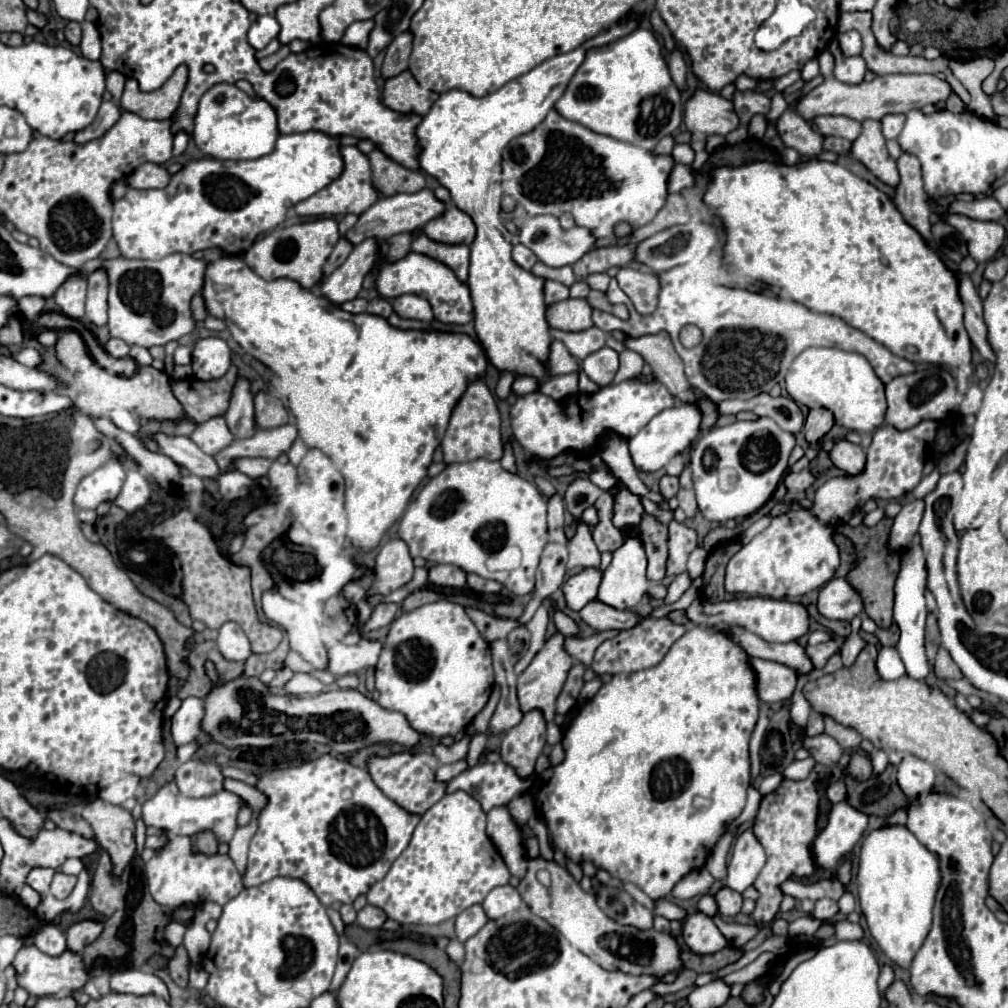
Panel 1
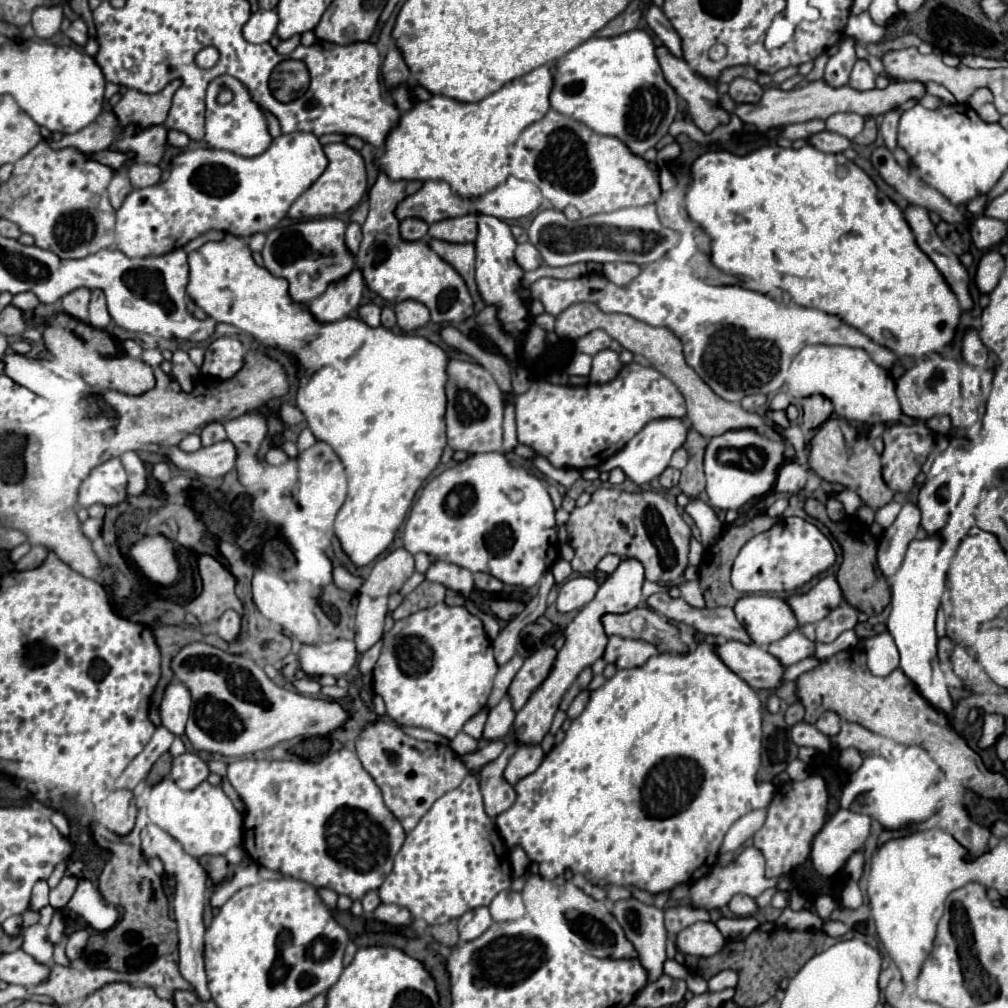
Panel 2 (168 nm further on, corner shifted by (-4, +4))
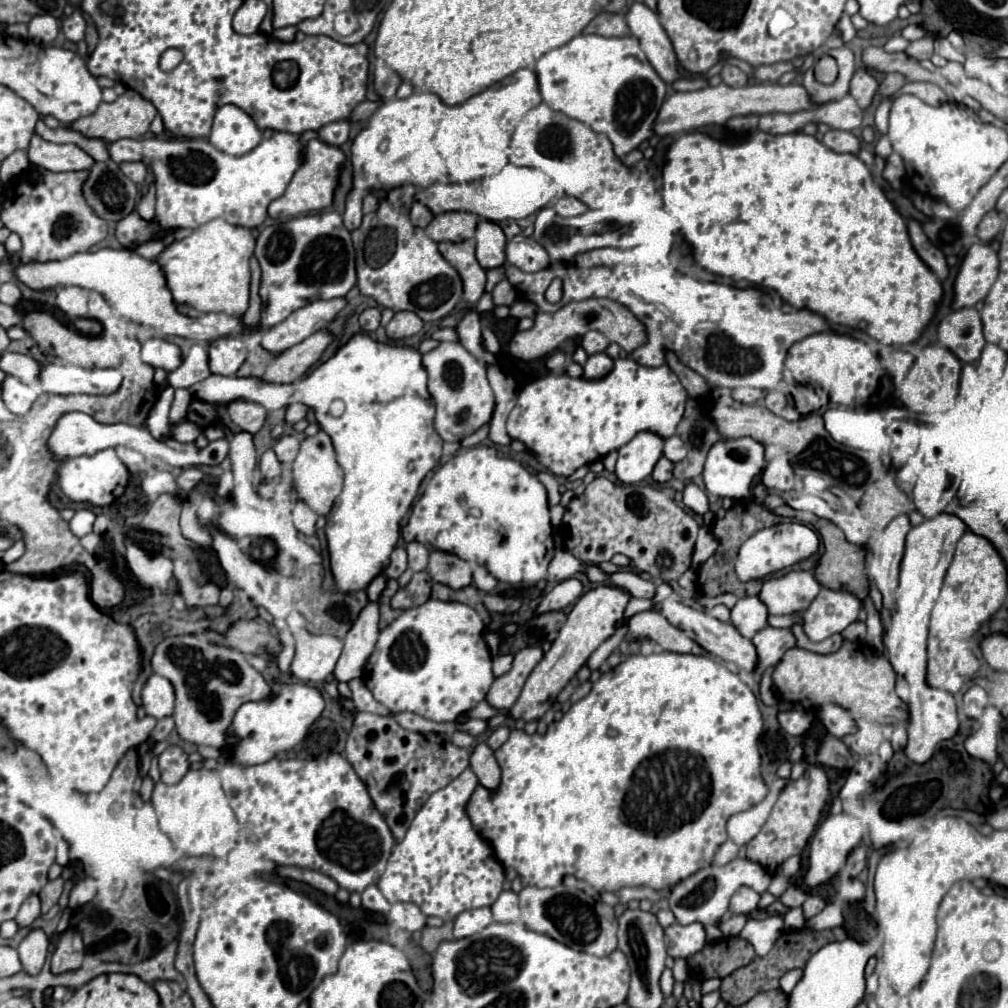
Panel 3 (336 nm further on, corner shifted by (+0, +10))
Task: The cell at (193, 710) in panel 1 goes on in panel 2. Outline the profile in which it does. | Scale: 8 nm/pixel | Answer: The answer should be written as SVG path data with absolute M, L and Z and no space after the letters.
M175 679L165 689L159 715L161 725L167 727L173 735L185 733L185 719L189 717L189 691L185 691L185 687L181 687L181 683Z

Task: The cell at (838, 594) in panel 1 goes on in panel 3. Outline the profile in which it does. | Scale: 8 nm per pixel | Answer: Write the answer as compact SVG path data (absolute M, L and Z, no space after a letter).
M791 571L779 579L767 579L761 587L759 599L767 605L771 615L787 615L805 611L819 591L821 585L813 571Z

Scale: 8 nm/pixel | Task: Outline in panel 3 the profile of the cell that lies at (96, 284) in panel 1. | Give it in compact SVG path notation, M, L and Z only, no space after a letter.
M91 293L91 297L89 297L89 317L103 321L103 319L107 319L109 315L111 315L111 309L109 309L109 305L105 303L105 299L99 297L97 293Z

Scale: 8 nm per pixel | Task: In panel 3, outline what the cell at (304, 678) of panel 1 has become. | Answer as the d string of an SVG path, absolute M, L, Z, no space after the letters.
M351 699L343 701L341 709L347 709L353 715L345 757L353 765L355 773L365 781L375 807L383 817L389 817L389 827L395 841L401 841L415 813L423 807L429 795L447 787L469 767L469 751L453 745L449 737L435 733L413 733L401 729L393 717L357 711Z

